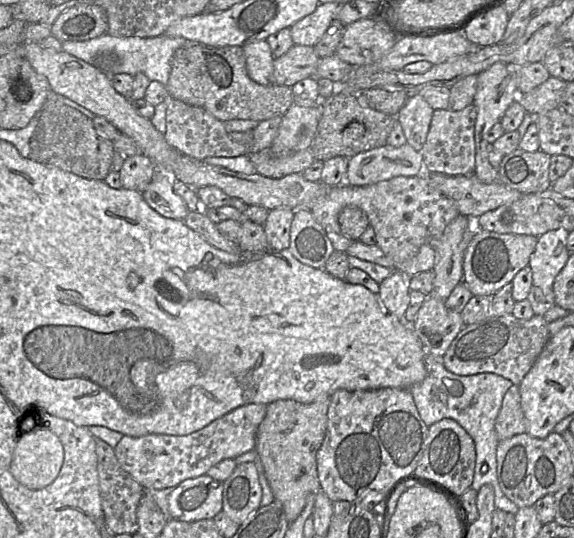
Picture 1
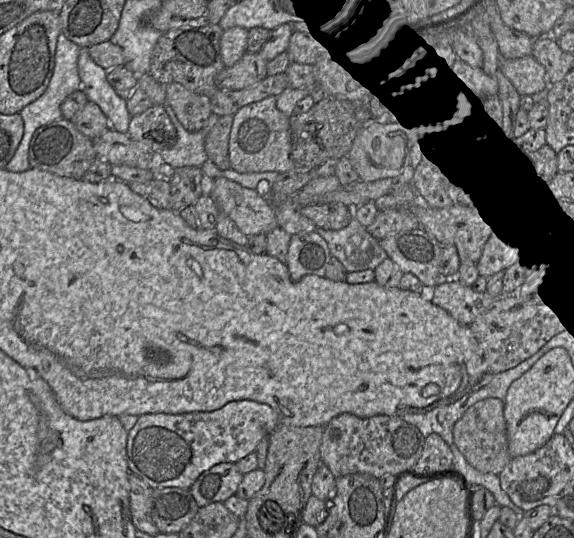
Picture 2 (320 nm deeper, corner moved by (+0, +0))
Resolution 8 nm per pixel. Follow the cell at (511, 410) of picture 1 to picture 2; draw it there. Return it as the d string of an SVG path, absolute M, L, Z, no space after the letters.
M486 398L472 405L455 423L454 441L471 466L482 473L499 475L511 461L504 417L504 400Z

